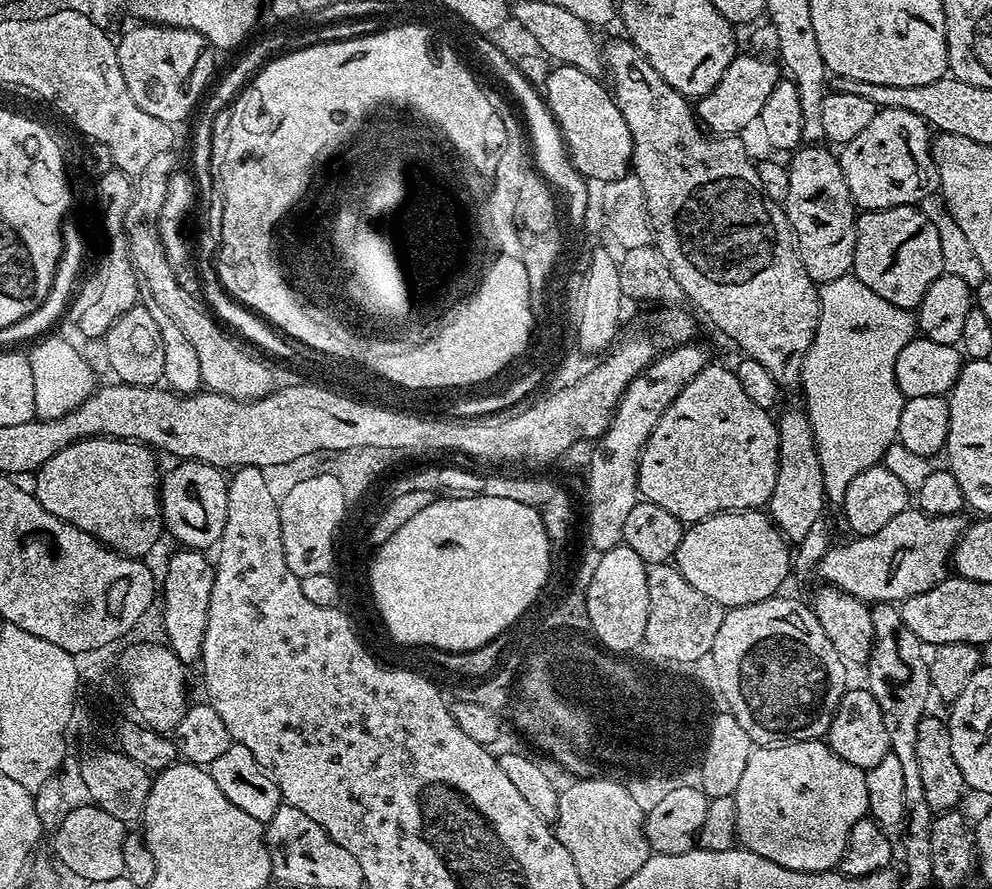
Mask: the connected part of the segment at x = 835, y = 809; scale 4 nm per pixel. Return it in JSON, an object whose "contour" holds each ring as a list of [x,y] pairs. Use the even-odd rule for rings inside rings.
{"contour":[[[823,739],[753,747],[735,794],[739,843],[762,858],[770,858],[770,862],[778,862],[778,866],[786,866],[786,870],[833,871],[846,850],[846,838],[850,838],[854,822],[869,815],[865,773],[865,769],[850,766],[850,762],[834,755]]]}

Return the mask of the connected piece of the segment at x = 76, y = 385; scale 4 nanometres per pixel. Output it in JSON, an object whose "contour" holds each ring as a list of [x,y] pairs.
{"contour":[[[41,339],[31,345],[32,352],[27,353],[30,370],[34,380],[34,406],[36,416],[42,420],[62,418],[62,414],[70,414],[98,387],[96,376],[84,356],[76,348],[71,348],[64,340]]]}

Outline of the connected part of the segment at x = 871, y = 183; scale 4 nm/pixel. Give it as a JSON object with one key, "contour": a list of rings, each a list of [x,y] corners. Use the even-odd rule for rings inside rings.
{"contour":[[[881,108],[876,111],[874,118],[866,125],[866,130],[862,130],[862,134],[858,134],[858,138],[850,138],[848,144],[843,145],[838,152],[838,163],[842,170],[842,178],[846,178],[846,186],[852,195],[852,202],[857,209],[873,212],[879,208],[893,208],[894,206],[902,206],[903,204],[919,205],[922,198],[935,193],[940,186],[938,178],[938,170],[936,163],[932,157],[932,142],[930,139],[930,126],[922,118],[918,118],[918,114],[910,114],[910,110],[902,110],[901,108]]]}

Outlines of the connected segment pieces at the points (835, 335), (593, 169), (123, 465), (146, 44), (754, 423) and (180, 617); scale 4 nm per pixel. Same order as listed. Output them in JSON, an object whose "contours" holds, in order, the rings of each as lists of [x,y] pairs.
{"contours":[[[[854,274],[834,278],[834,282],[820,288],[820,317],[814,334],[814,342],[804,359],[800,384],[804,388],[804,400],[808,421],[814,430],[818,462],[822,466],[825,499],[832,505],[841,505],[850,482],[862,470],[883,461],[886,450],[896,440],[898,418],[902,418],[905,398],[898,390],[894,378],[894,362],[906,342],[918,335],[918,320],[909,309],[899,308],[886,298],[874,294],[866,282]]],[[[569,64],[553,67],[548,74],[542,92],[548,108],[564,136],[568,155],[581,176],[589,181],[618,180],[629,175],[632,163],[632,139],[630,126],[622,118],[609,89],[600,85],[595,76],[586,74]]],[[[89,436],[86,440],[79,440],[62,450],[58,450],[58,454],[54,454],[54,458],[50,458],[41,468],[36,469],[34,473],[34,479],[36,479],[36,488],[34,487],[36,501],[46,510],[50,510],[50,514],[62,518],[67,524],[73,524],[81,532],[88,532],[95,540],[99,540],[100,543],[108,545],[113,552],[118,552],[122,556],[130,556],[133,558],[147,557],[147,552],[159,542],[160,532],[162,536],[162,517],[160,515],[162,468],[156,465],[155,455],[157,456],[157,453],[149,445],[141,444],[138,440],[115,440],[112,436]]],[[[147,22],[135,26],[137,28],[130,29],[116,44],[118,66],[122,66],[126,90],[130,90],[130,98],[134,98],[134,103],[146,110],[146,114],[162,118],[167,124],[179,125],[179,120],[186,119],[192,107],[201,103],[204,87],[213,83],[217,53],[202,34],[192,30]]],[[[709,363],[674,398],[645,442],[637,466],[639,495],[654,506],[662,506],[662,510],[670,510],[685,525],[720,512],[763,509],[774,494],[774,482],[778,478],[780,439],[772,415],[744,393],[731,367]]],[[[179,549],[168,562],[166,576],[162,578],[162,600],[164,596],[164,630],[167,643],[180,661],[195,663],[200,656],[208,621],[210,594],[213,592],[215,567],[206,560],[201,551]]]]}

